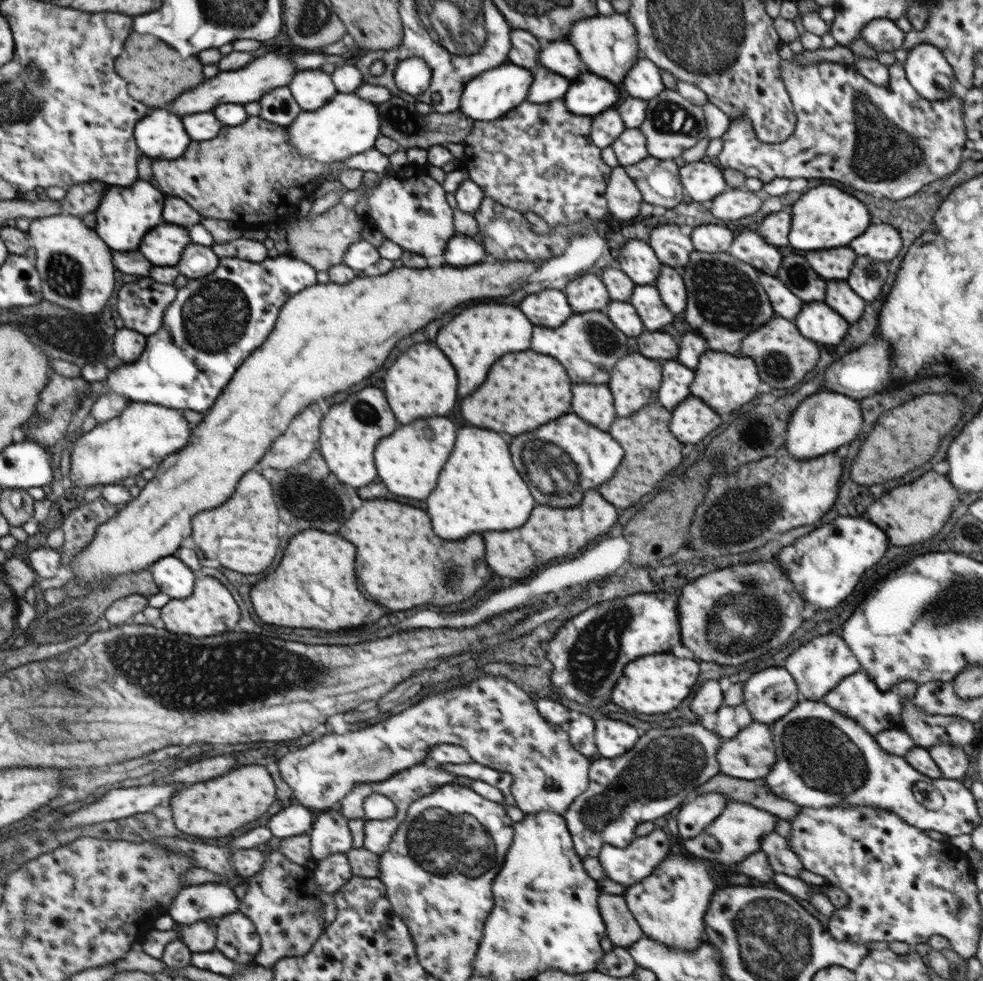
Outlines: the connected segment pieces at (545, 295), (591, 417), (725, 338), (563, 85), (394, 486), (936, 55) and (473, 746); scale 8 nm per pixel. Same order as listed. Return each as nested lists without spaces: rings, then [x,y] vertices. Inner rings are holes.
[[[546,288],[540,294],[530,294],[522,300],[520,310],[534,326],[556,328],[572,316],[572,308],[566,300],[566,294],[560,290]]]
[[[574,384],[572,410],[588,424],[608,432],[612,420],[616,418],[614,402],[608,386],[596,384]]]
[[[694,249],[688,264],[681,268],[681,276],[687,290],[687,307],[684,318],[694,328],[716,328],[716,330],[696,330],[708,340],[708,348],[736,354],[740,350],[742,338],[760,328],[760,320],[768,320],[774,312],[768,306],[764,288],[758,282],[758,270],[745,262],[738,262],[731,254],[708,254]],[[752,278],[752,288],[748,286]],[[744,304],[744,312],[742,312]]]
[[[538,64],[533,70],[533,81],[525,100],[544,104],[544,102],[563,99],[570,83],[569,78],[561,77],[560,74],[553,73],[545,66]]]
[[[424,418],[400,426],[394,434],[380,440],[376,446],[378,478],[396,496],[424,500],[436,486],[444,462],[448,460],[456,442],[456,426],[448,418]]]
[[[923,42],[907,50],[903,69],[908,82],[926,101],[946,100],[955,95],[955,72],[936,46]]]
[[[484,674],[476,682],[454,688],[450,692],[432,694],[426,700],[370,728],[364,728],[358,732],[322,736],[322,740],[312,742],[302,750],[286,754],[278,762],[278,770],[288,786],[294,790],[300,805],[317,813],[336,806],[357,782],[382,782],[393,774],[398,774],[400,770],[406,770],[408,766],[430,762],[426,758],[436,744],[461,746],[468,751],[472,762],[511,774],[513,776],[511,793],[518,804],[517,807],[523,813],[554,811],[562,814],[568,811],[568,807],[575,798],[586,791],[589,785],[588,772],[592,762],[589,757],[584,756],[571,745],[566,728],[548,722],[538,712],[531,696],[524,693],[524,690],[514,682],[493,674]]]

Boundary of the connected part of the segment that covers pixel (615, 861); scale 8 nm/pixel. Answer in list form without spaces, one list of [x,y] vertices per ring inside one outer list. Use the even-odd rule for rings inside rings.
[[[653,828],[647,835],[635,837],[626,848],[604,843],[597,859],[606,878],[629,887],[652,874],[670,852],[669,848],[666,833]]]

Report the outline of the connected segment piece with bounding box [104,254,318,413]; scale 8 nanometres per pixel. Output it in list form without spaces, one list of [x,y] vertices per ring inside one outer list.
[[[289,254],[266,257],[261,263],[222,257],[212,274],[188,279],[187,284],[177,290],[176,298],[164,311],[161,327],[147,336],[147,345],[140,358],[109,370],[108,378],[104,380],[109,393],[125,396],[134,402],[159,403],[160,406],[181,411],[206,412],[215,404],[215,400],[245,358],[267,340],[278,320],[282,305],[293,294],[316,283],[317,270]]]

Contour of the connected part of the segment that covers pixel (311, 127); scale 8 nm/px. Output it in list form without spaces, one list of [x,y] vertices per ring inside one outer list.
[[[336,93],[318,110],[300,111],[300,114],[287,126],[288,137],[292,139],[292,147],[304,159],[318,162],[340,162],[374,149],[380,137],[380,117],[378,104],[360,98],[358,94]]]

